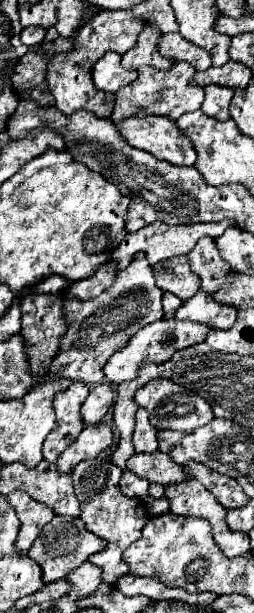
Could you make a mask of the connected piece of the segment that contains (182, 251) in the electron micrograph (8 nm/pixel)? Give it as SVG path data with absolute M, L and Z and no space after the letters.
M154 222L146 228L140 228L138 232L130 232L124 236L124 240L120 242L120 246L114 250L114 260L118 262L118 270L124 270L136 252L146 252L146 258L150 264L156 264L160 260L168 260L174 256L186 256L186 252L190 252L190 248L194 248L194 244L202 238L202 236L210 236L212 240L216 240L218 236L222 236L222 232L226 228L234 226L234 222L200 222L200 224L186 224L186 226L170 226L170 224L162 224L162 222Z

